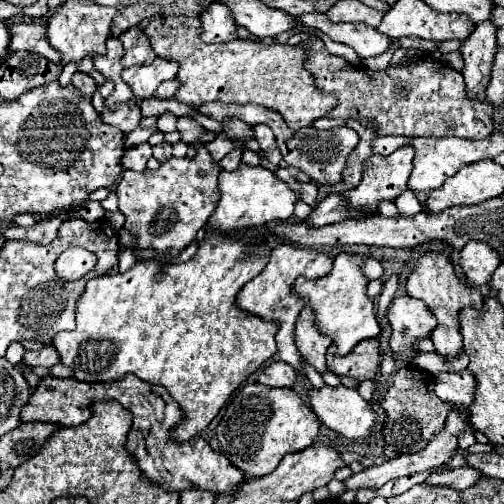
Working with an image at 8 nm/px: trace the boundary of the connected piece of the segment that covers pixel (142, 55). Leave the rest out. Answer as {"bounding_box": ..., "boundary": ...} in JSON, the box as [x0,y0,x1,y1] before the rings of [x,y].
{"bounding_box":[120,28,156,68],"boundary":[[[128,28],[126,32],[120,34],[120,42],[124,44],[124,56],[122,56],[122,66],[130,68],[130,66],[142,66],[142,64],[150,64],[156,54],[150,48],[148,38],[142,34],[142,30],[136,28]]]}

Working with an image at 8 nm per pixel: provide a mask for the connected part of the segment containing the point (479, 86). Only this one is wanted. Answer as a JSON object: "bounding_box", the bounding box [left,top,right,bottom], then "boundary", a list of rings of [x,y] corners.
{"bounding_box":[460,22,498,98],"boundary":[[[480,22],[460,46],[460,54],[464,58],[462,76],[468,84],[468,94],[474,98],[484,98],[490,82],[490,70],[496,54],[496,32],[498,28],[492,22]]]}

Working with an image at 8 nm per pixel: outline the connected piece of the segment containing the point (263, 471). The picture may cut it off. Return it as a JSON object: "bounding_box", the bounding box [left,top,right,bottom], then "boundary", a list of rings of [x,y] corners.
{"bounding_box":[216,384,320,476],"boundary":[[[246,384],[226,406],[226,412],[216,426],[216,438],[224,456],[246,476],[266,476],[278,462],[290,454],[314,444],[320,420],[308,404],[292,388],[270,388],[264,384]]]}

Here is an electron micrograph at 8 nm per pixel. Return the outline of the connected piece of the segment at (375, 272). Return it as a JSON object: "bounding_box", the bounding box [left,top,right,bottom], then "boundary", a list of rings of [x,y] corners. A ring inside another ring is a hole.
{"bounding_box":[362,256,382,280],"boundary":[[[364,256],[362,270],[364,270],[364,276],[366,276],[368,280],[376,280],[376,278],[382,276],[382,264],[380,264],[374,256]]]}

